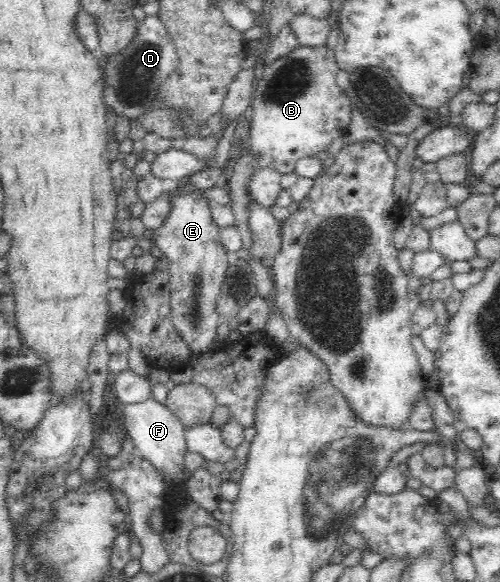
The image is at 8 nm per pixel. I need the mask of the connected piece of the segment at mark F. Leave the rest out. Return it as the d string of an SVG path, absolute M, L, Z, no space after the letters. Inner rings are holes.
M153 396L147 397L142 401L134 403L124 403L120 410L122 414L122 428L125 430L128 438L139 449L149 462L163 473L176 475L180 473L182 467L183 455L187 452L186 440L184 437L184 426L166 404L157 402Z

